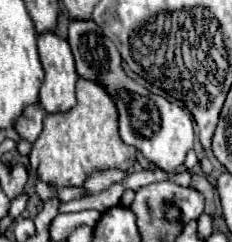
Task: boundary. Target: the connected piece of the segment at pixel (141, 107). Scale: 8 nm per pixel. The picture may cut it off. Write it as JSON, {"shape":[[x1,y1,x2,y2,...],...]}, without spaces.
{"shape":[[70,20,68,44,72,48,78,76,88,80,98,80,114,96,120,114,120,136,126,144,136,146,152,164,162,170,174,172,184,164,188,150,194,144,194,122,192,114,178,104,168,102,162,96,146,92,144,86,136,84,132,78,124,76,120,66,120,52,110,38,92,20]]}

